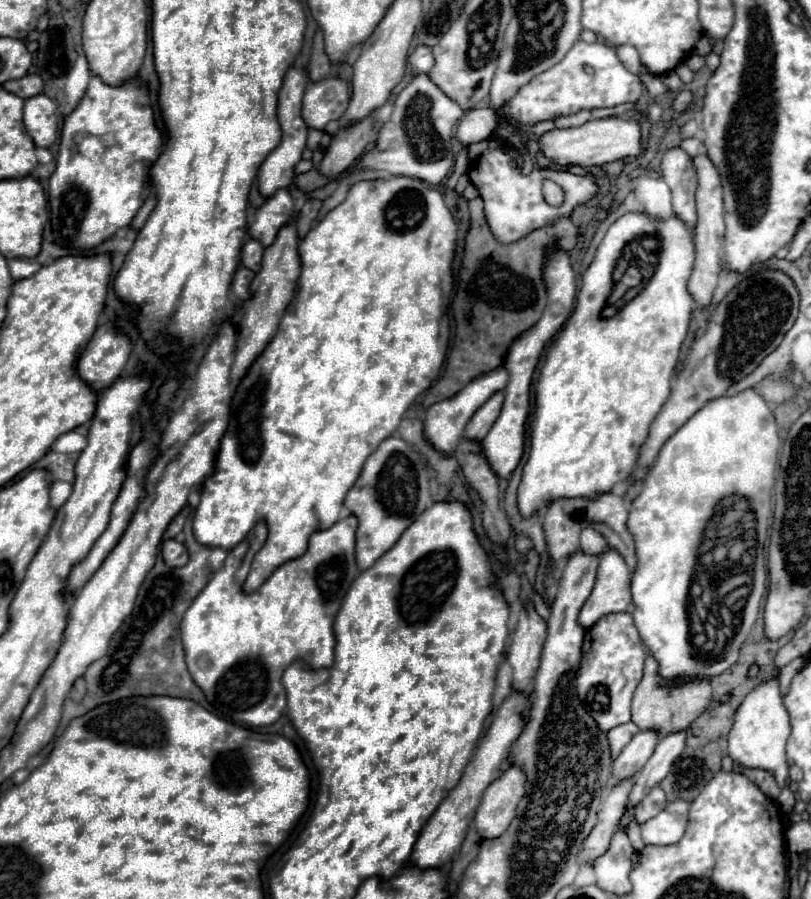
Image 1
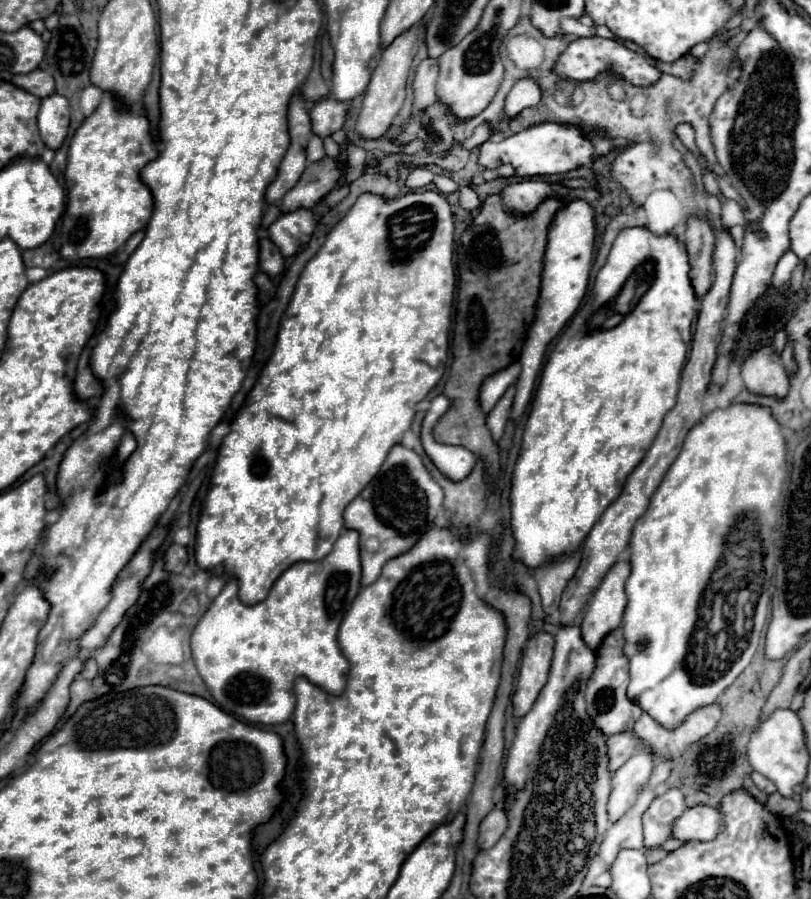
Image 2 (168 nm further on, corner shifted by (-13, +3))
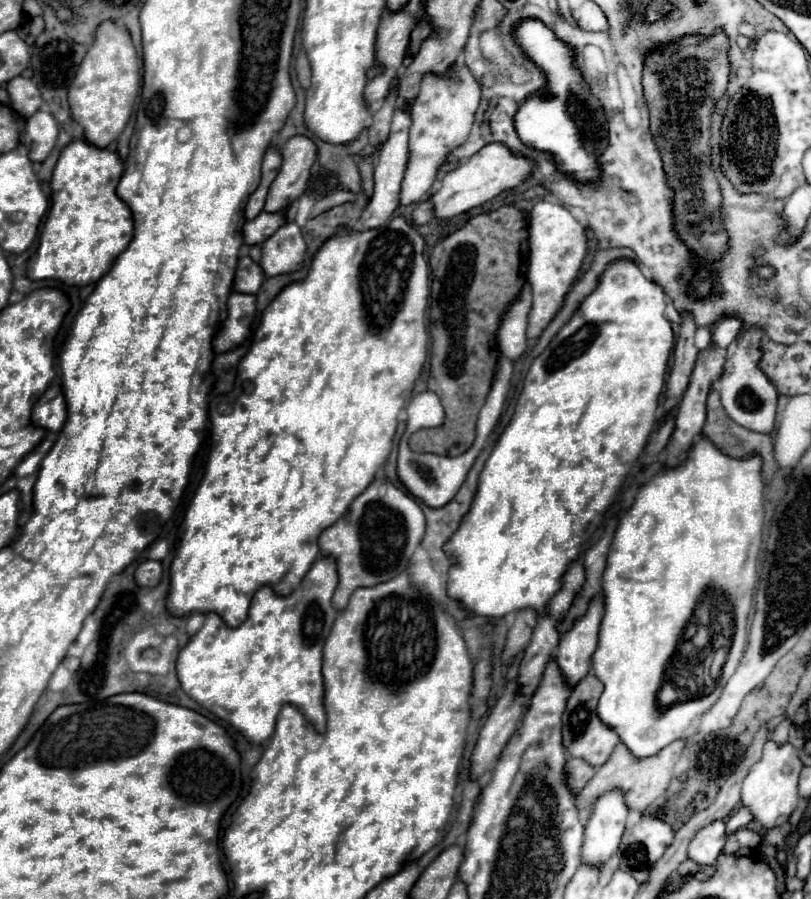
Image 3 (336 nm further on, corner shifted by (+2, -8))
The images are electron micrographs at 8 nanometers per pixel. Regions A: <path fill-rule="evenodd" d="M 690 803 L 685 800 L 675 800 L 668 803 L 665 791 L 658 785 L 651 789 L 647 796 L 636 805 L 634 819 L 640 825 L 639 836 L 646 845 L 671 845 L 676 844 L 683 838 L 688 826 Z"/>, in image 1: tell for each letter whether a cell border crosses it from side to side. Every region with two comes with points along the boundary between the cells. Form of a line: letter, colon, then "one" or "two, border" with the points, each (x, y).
A: two, border (668, 803), (659, 813), (640, 825)

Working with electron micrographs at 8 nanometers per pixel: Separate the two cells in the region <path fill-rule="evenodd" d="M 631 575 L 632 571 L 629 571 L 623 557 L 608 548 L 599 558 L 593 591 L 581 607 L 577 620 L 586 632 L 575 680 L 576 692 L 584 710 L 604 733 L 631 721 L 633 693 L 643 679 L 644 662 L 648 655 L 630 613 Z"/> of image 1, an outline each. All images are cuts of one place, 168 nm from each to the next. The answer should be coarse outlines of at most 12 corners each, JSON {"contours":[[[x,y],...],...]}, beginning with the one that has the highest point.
{"contours":[[[617,551],[600,556],[577,620],[587,630],[631,610],[632,571]],[[630,610],[587,629],[576,692],[607,733],[631,721],[648,651]]]}

